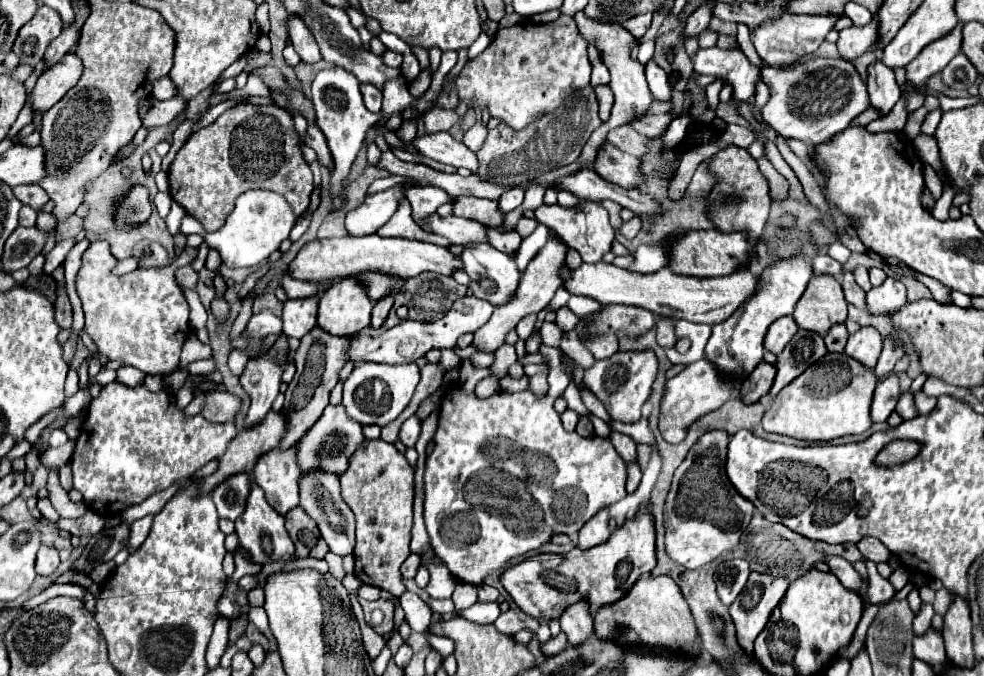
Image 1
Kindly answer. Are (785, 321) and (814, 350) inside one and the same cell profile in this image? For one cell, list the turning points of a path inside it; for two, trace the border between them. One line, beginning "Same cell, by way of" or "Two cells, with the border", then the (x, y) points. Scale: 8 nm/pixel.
Two cells, with the border (778, 356), (781, 355), (786, 344), (792, 340), (794, 334), (797, 334), (799, 329)

